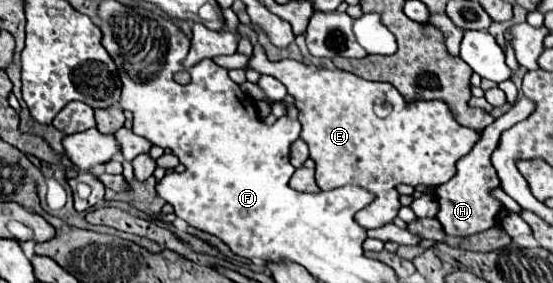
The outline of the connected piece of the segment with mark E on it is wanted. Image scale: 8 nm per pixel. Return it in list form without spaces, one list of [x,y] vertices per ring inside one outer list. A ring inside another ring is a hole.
[[[239,25],[237,31],[249,35],[255,47],[251,67],[279,79],[295,99],[293,105],[299,111],[301,139],[307,143],[309,157],[315,161],[317,187],[329,191],[345,183],[355,183],[375,193],[375,201],[355,215],[355,221],[365,229],[377,229],[397,217],[397,187],[401,183],[437,187],[455,177],[455,163],[477,141],[477,131],[459,125],[443,101],[407,103],[387,83],[365,81],[353,73],[329,71],[291,59],[271,63],[257,45],[257,35],[251,27]]]

